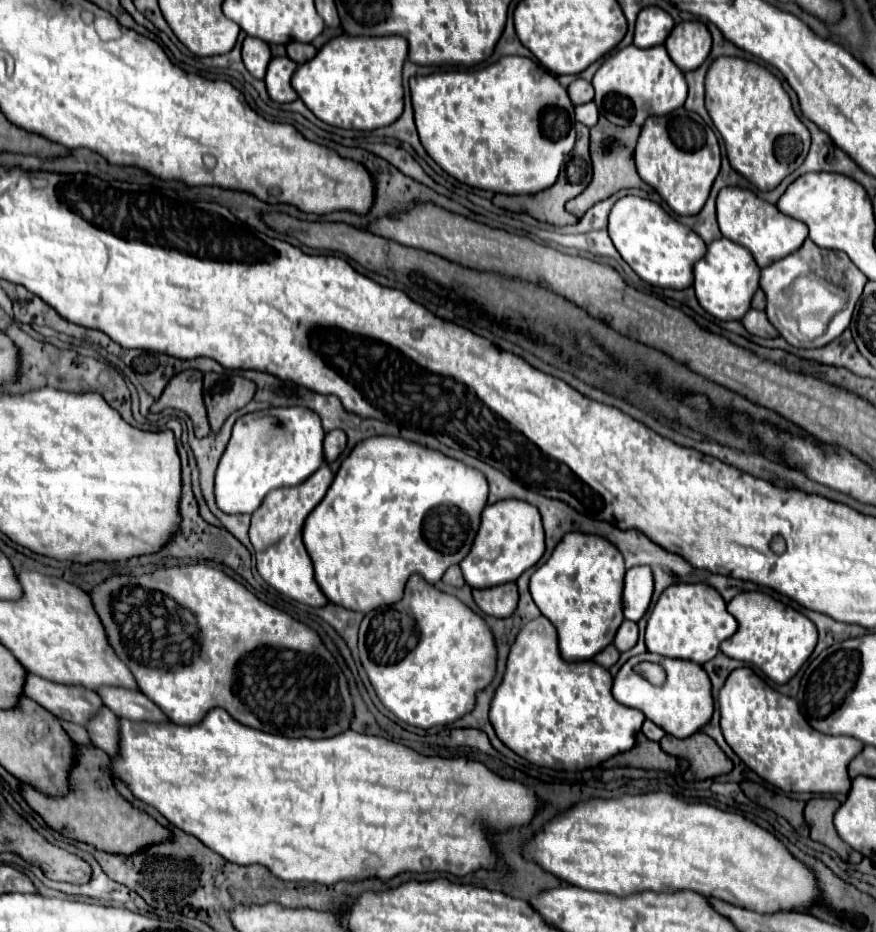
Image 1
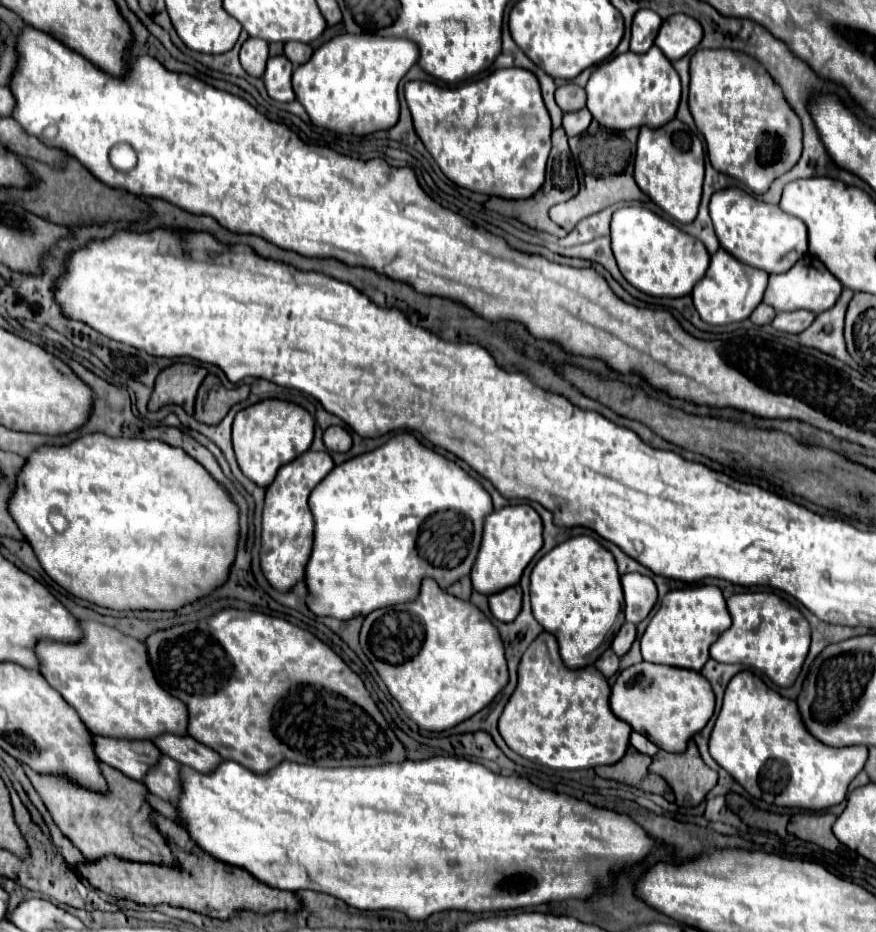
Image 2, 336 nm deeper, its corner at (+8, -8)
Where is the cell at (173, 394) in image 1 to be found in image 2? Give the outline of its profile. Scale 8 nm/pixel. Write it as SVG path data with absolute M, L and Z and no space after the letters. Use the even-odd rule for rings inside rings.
M172 363L156 377L156 387L148 401L148 409L156 411L166 403L178 403L186 409L186 413L194 413L194 397L204 377L206 369L202 365Z

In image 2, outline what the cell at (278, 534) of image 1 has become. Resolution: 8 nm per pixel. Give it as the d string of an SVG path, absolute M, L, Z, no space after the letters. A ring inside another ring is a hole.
M306 451L298 459L280 467L276 479L266 489L266 503L262 515L262 571L266 579L278 589L286 591L294 583L304 579L306 563L312 553L314 541L314 517L308 507L312 489L334 469L334 461L328 451Z

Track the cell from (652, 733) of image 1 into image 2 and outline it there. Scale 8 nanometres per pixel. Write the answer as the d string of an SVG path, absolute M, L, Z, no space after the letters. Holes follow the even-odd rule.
M632 733L632 737L630 737L630 743L640 751L640 753L644 753L644 755L650 755L650 757L654 757L656 753L658 753L658 747L650 741L650 739L646 739L644 735L640 735L640 733Z

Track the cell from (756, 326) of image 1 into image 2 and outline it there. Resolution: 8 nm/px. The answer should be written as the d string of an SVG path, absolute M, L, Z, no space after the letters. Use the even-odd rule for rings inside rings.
M796 309L796 311L788 311L788 313L778 313L776 319L772 321L772 327L778 331L786 331L786 333L800 333L808 325L812 325L814 319L816 319L816 315L812 311Z

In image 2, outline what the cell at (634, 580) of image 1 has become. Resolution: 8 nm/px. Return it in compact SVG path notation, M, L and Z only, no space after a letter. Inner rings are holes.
M626 573L622 577L622 589L624 589L624 613L626 621L630 623L640 623L642 619L648 617L652 607L656 605L658 591L656 583L640 573Z

